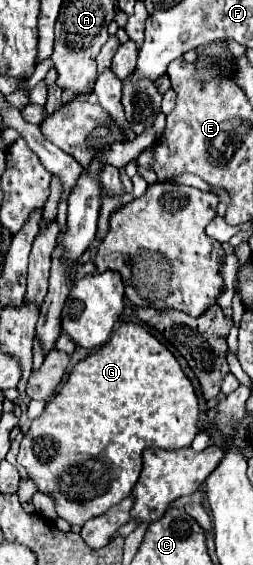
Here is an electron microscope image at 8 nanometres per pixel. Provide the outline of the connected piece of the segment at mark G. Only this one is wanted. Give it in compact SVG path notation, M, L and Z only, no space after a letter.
M125 322L119 326L119 330L111 336L111 340L97 352L89 354L85 360L81 360L81 364L75 364L75 368L71 370L67 382L63 384L63 390L59 394L55 394L43 414L33 420L31 428L23 434L23 440L21 440L21 448L19 448L19 454L17 454L17 462L27 470L27 476L35 482L37 490L51 496L53 502L55 502L55 510L57 510L57 516L67 520L71 526L83 526L87 520L95 518L95 516L101 516L103 512L107 512L113 504L121 502L123 498L127 498L135 486L135 482L139 480L139 474L141 474L141 452L149 446L159 446L163 450L177 450L177 448L185 448L185 446L191 446L195 434L197 434L197 420L199 420L199 404L197 404L197 396L193 392L193 386L189 382L189 378L183 374L179 362L175 360L175 356L157 340L153 338L141 324L135 324L135 322Z

